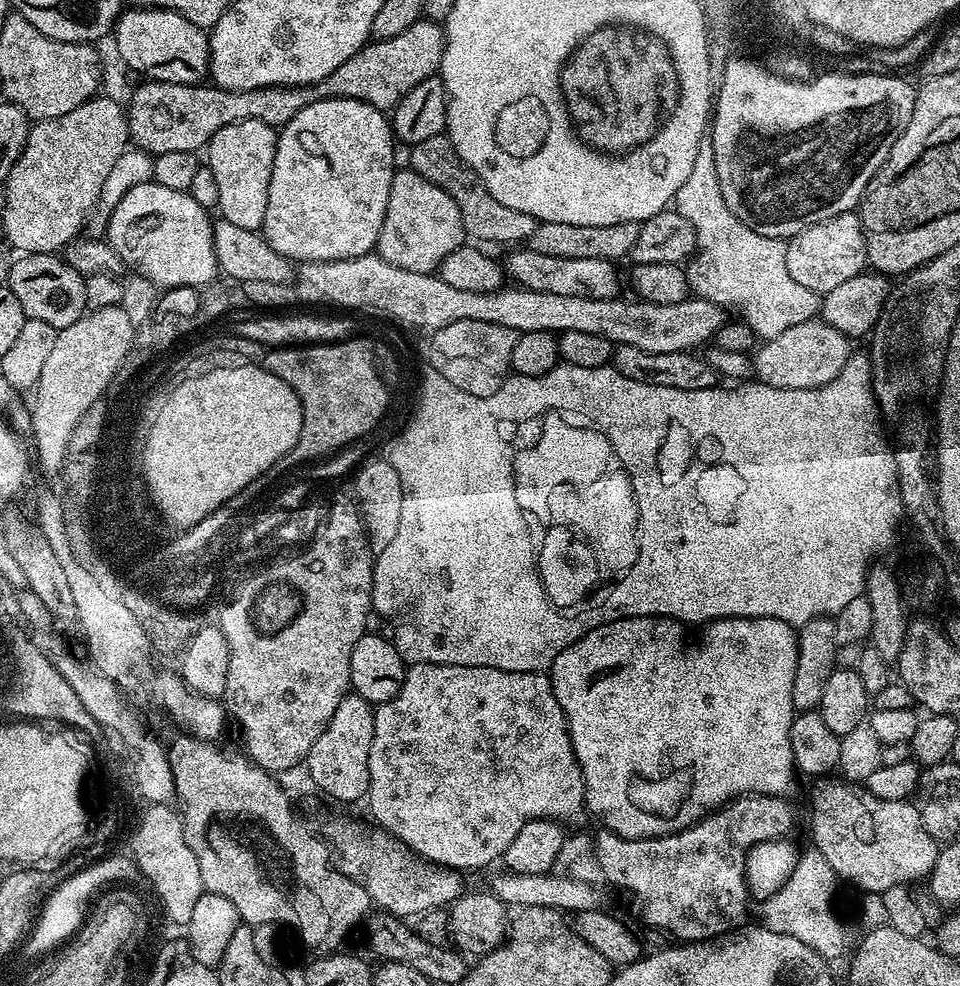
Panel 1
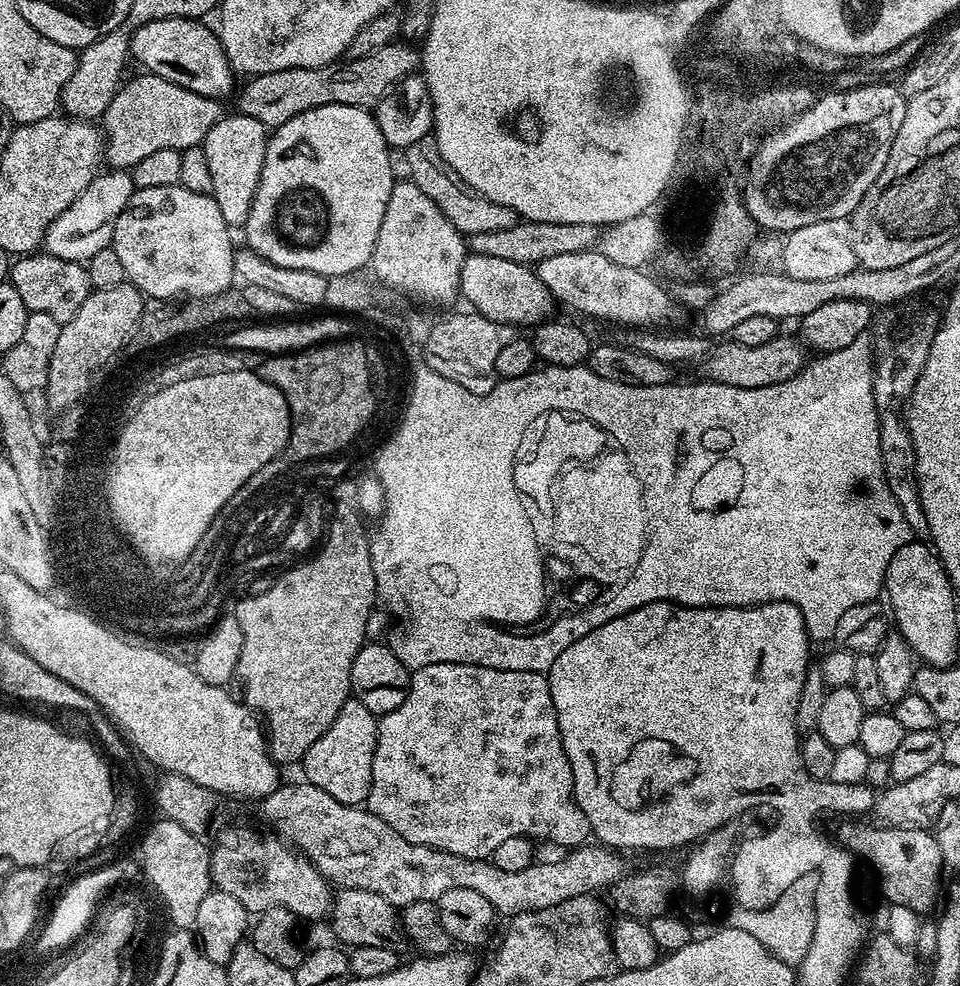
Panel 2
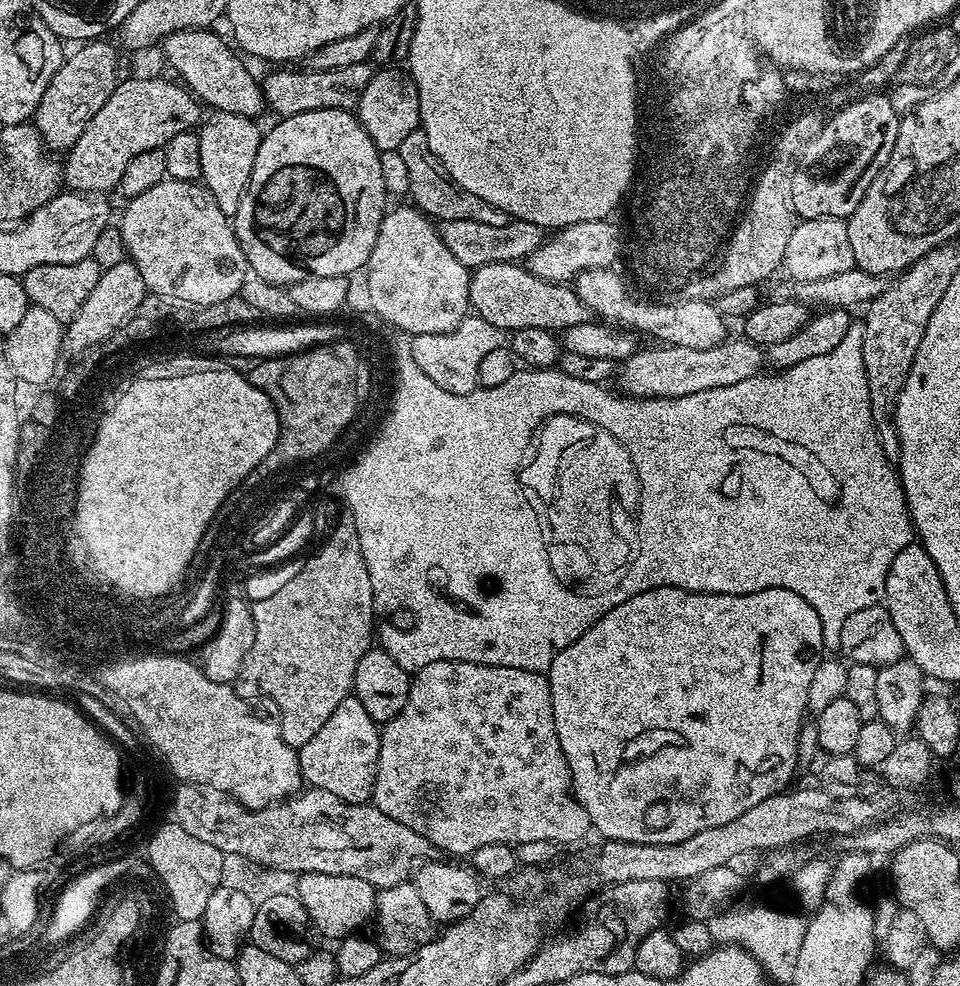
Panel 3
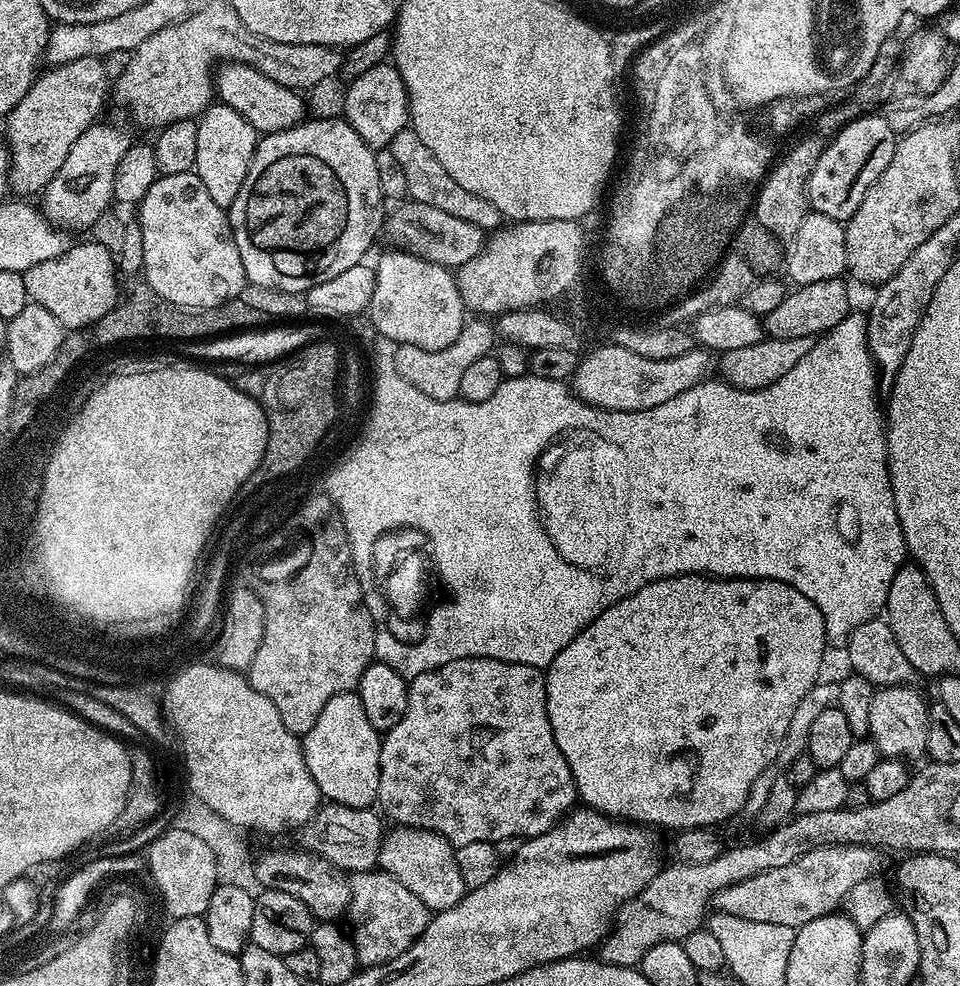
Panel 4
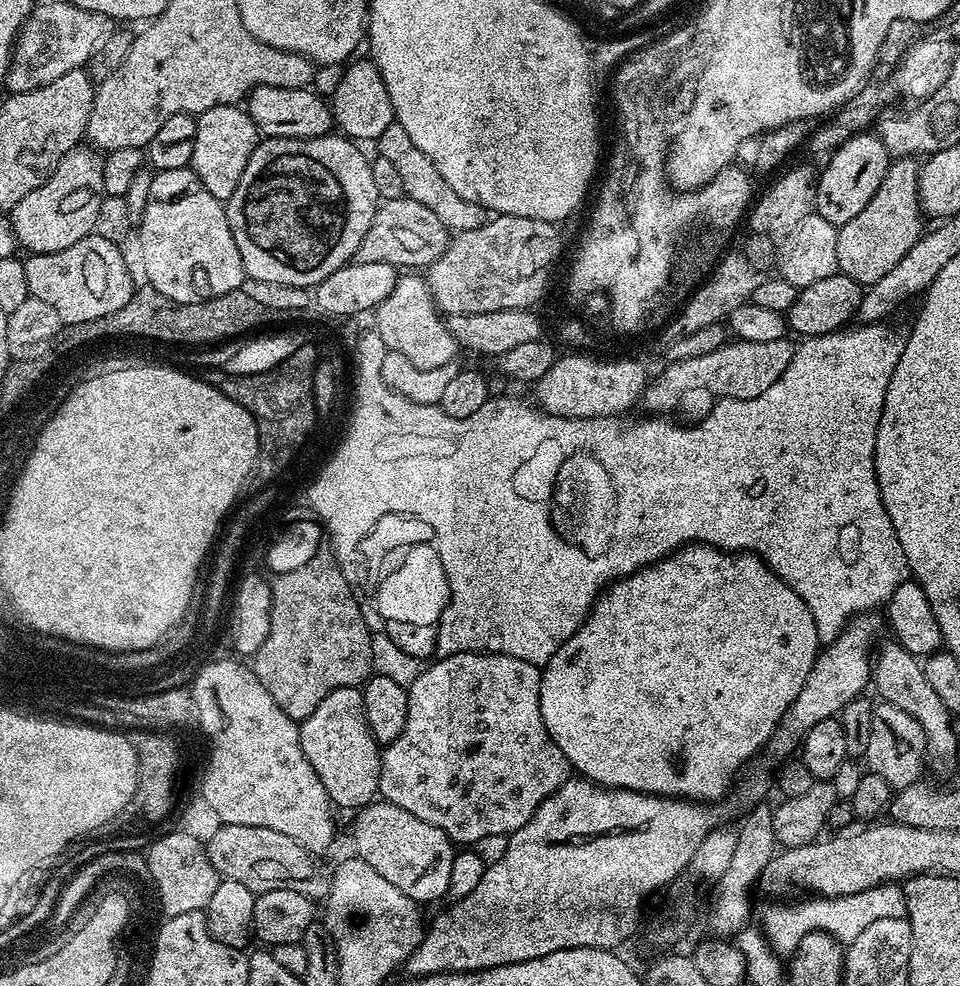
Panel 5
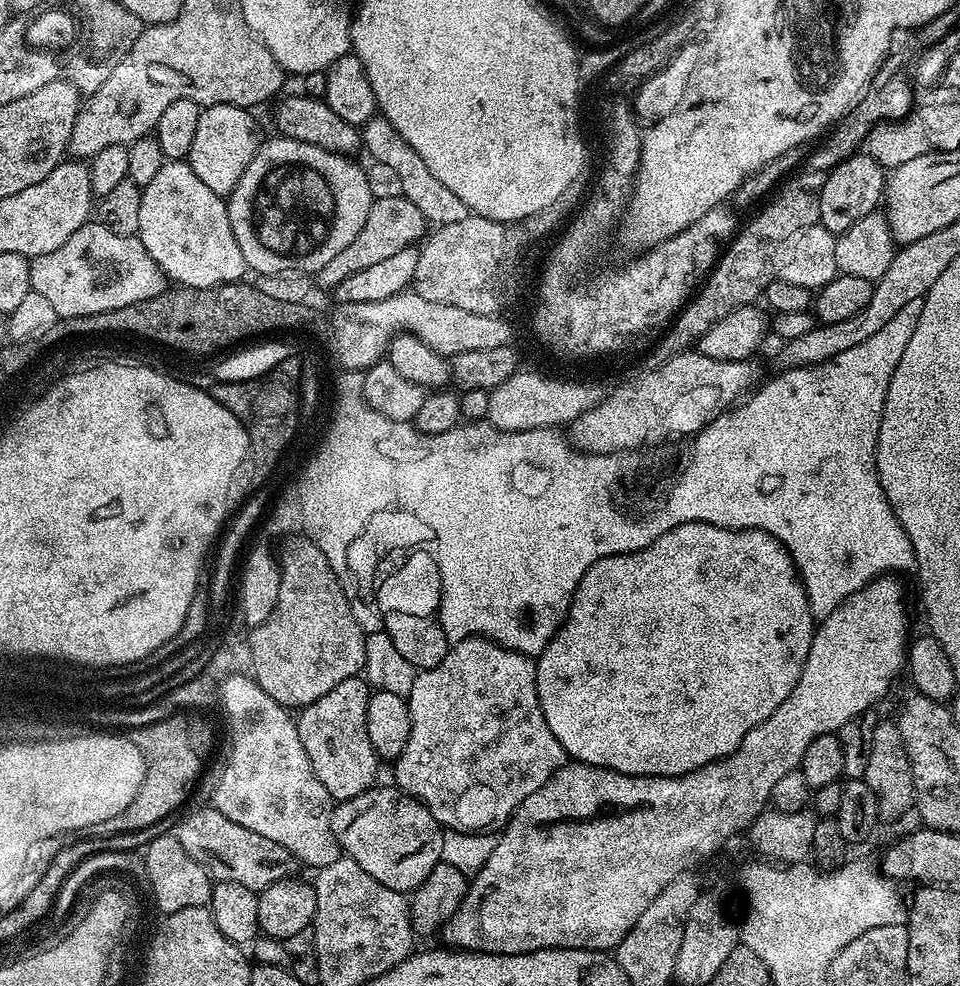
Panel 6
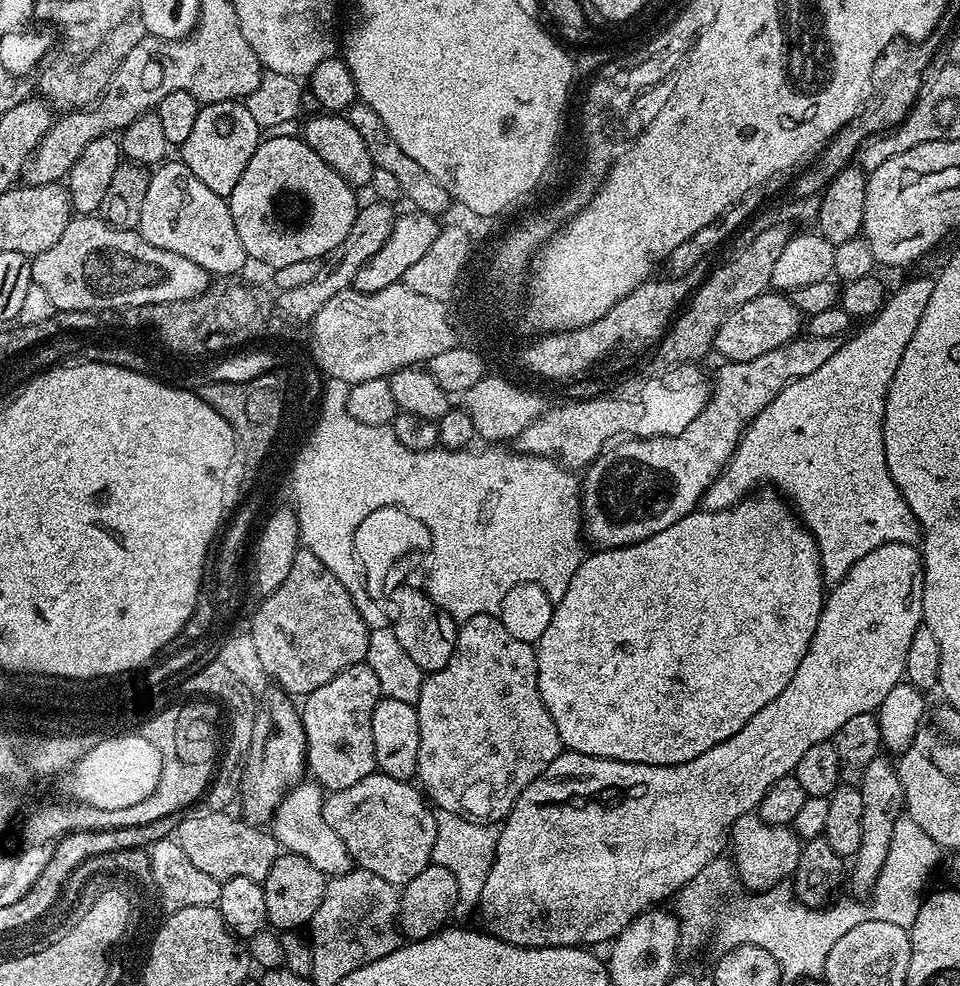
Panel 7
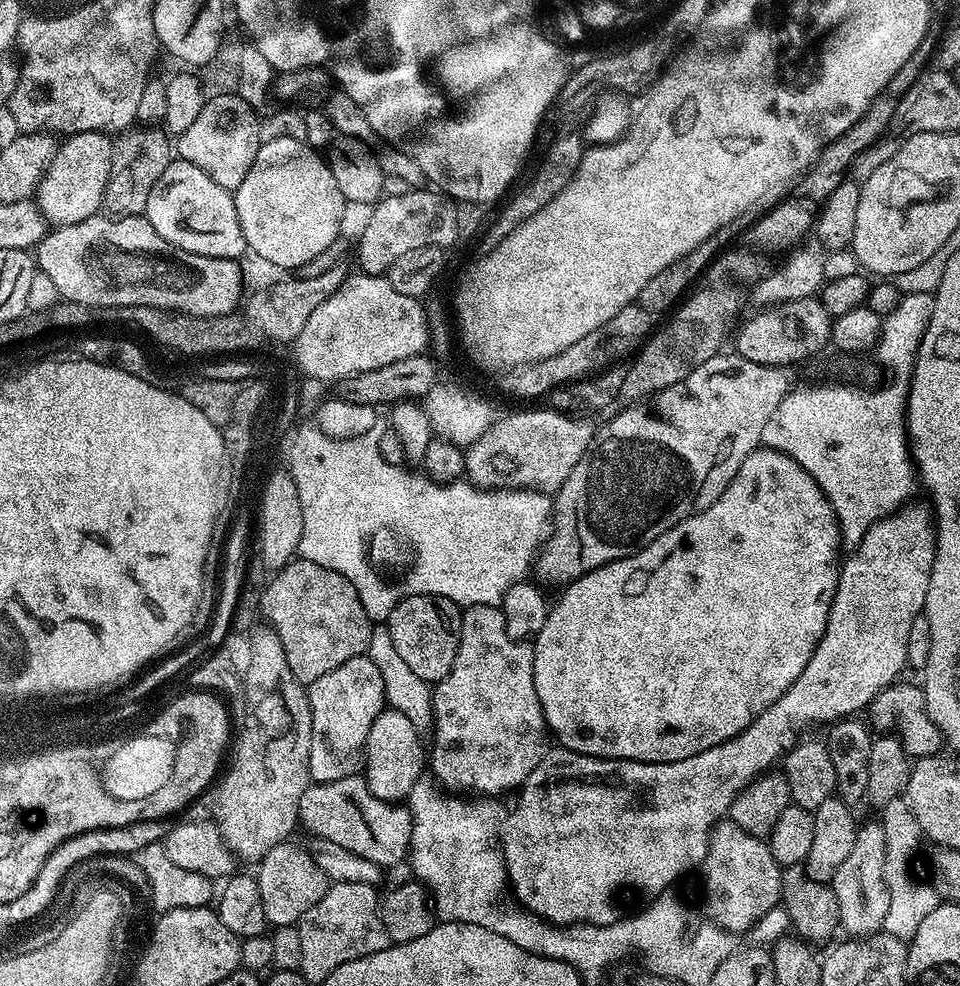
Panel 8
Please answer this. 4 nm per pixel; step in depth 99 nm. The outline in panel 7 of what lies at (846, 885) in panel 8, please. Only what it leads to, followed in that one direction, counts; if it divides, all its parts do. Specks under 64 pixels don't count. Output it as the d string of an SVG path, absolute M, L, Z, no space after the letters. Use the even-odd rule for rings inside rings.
M884 754L875 756L870 762L870 766L866 766L866 774L860 779L858 787L862 794L860 845L850 864L850 880L852 876L853 886L866 890L875 883L880 874L886 860L886 854L890 850L890 838L894 834L894 822L905 811L904 788L900 785L896 764Z

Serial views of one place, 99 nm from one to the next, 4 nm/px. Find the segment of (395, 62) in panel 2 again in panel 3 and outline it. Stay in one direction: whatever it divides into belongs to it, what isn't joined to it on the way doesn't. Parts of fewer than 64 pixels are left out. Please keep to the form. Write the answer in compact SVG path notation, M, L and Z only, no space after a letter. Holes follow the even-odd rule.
M371 63L339 67L338 70L318 70L311 66L280 66L272 76L270 108L283 118L294 114L306 114L306 110L330 110L331 108L355 109L362 94L372 85L374 68Z

